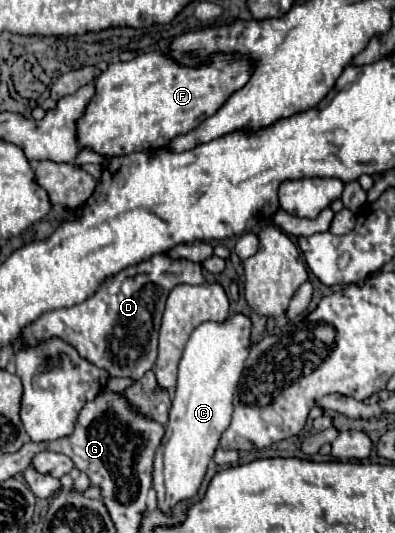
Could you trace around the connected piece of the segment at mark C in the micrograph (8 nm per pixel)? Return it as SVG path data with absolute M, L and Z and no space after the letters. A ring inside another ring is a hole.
M235 315L223 323L201 323L189 337L183 357L179 361L179 377L177 377L177 389L173 407L169 411L167 431L161 441L161 447L155 455L155 467L153 467L153 489L157 493L157 505L165 515L173 513L175 503L181 503L185 499L191 499L197 495L201 481L207 473L207 465L215 455L215 449L219 445L221 433L229 427L231 413L233 413L233 393L237 387L237 381L241 377L245 359L249 355L249 329L251 323L245 315Z

